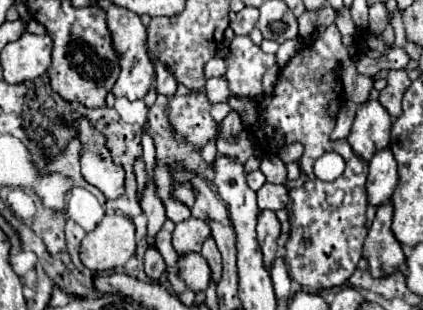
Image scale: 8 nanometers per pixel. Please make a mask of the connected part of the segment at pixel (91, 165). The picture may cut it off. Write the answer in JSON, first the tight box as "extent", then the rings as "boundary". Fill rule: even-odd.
{"extent":[58,115,124,199],"boundary":[[[58,115],[58,121],[76,131],[80,141],[80,163],[82,163],[82,177],[98,187],[106,199],[118,199],[124,193],[124,167],[114,163],[110,149],[106,147],[106,137],[86,119],[78,117],[66,123],[64,115]]]}

